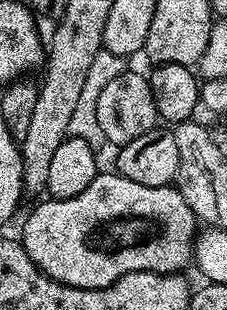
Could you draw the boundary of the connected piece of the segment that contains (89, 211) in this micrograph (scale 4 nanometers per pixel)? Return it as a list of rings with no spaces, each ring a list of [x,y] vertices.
[[[117,172],[111,174],[96,173],[93,184],[89,184],[89,188],[85,188],[85,192],[81,192],[72,198],[56,198],[54,200],[46,200],[27,218],[27,223],[23,226],[23,235],[21,241],[23,247],[29,252],[32,262],[39,267],[43,273],[50,276],[55,282],[64,282],[66,286],[76,286],[82,290],[104,290],[106,286],[111,286],[118,278],[125,276],[129,272],[153,272],[154,274],[173,274],[182,271],[183,265],[193,258],[193,239],[197,234],[197,219],[195,213],[191,211],[189,204],[185,202],[181,196],[181,192],[174,185],[158,186],[157,188],[149,188],[145,184],[133,184],[133,180],[123,178]]]

